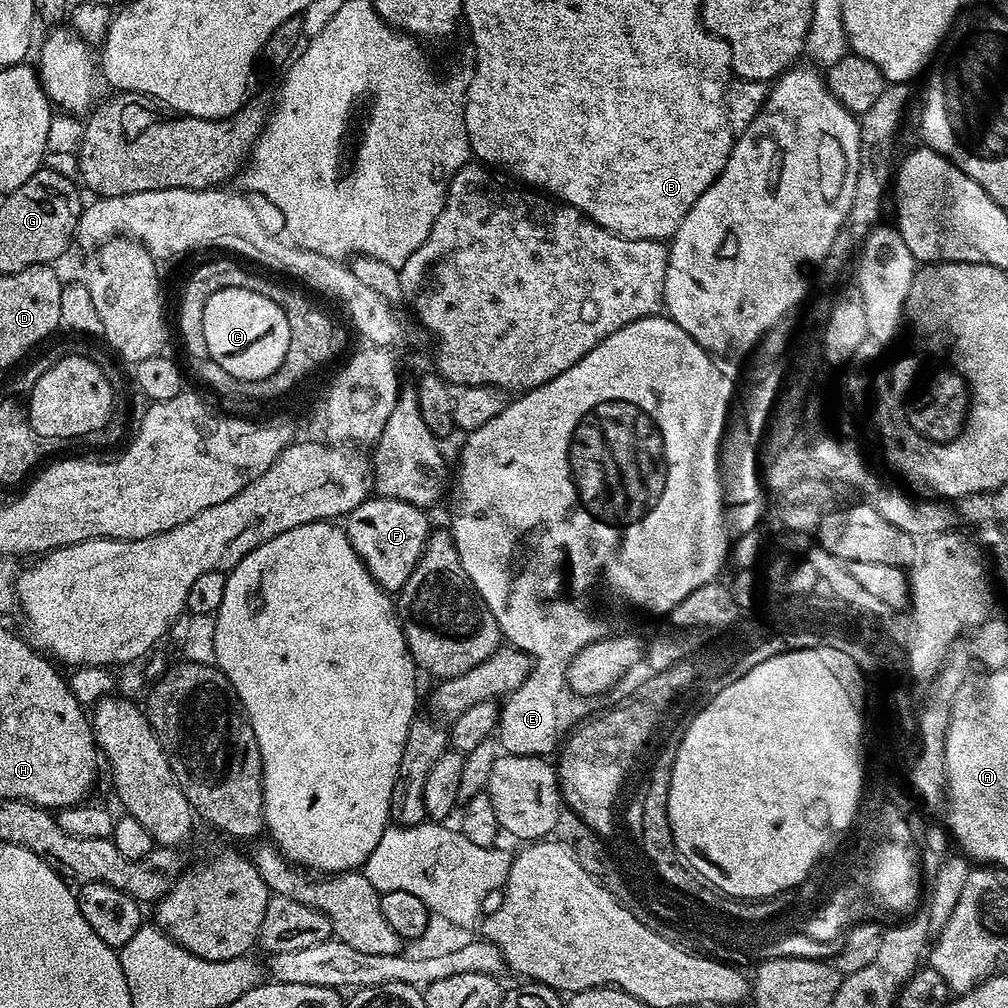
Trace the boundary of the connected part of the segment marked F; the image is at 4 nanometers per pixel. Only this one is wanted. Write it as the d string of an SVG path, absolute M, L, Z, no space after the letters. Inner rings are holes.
M369 495L354 510L350 510L342 527L350 538L350 546L366 566L366 570L383 586L389 594L399 593L400 588L410 578L416 560L422 558L422 550L430 535L429 513L410 502L398 498Z

